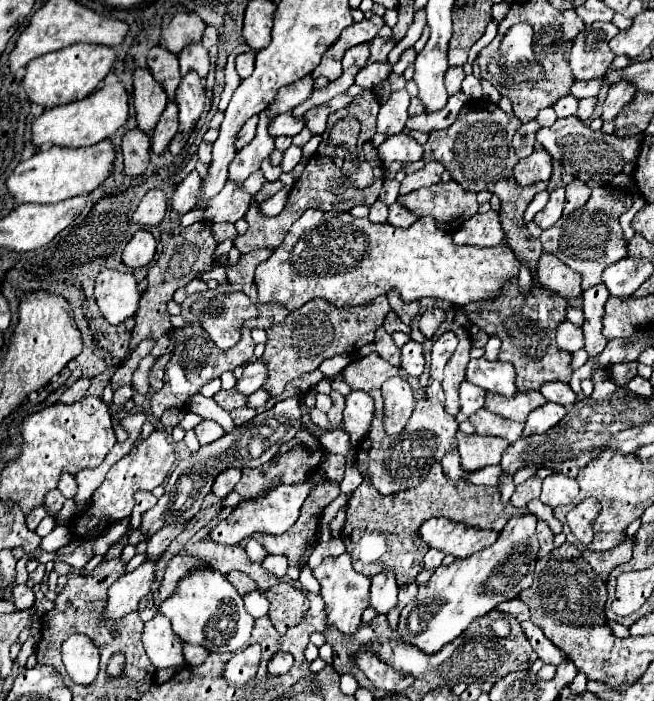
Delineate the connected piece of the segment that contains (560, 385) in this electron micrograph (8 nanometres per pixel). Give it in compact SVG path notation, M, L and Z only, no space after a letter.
M548 382L548 384L542 384L540 394L548 402L556 402L556 404L562 404L562 406L570 406L570 404L576 402L576 394L570 388L570 384L566 384L566 382Z

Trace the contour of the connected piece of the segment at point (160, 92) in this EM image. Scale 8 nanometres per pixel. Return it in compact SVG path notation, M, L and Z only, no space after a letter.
M148 68L136 70L134 76L134 106L136 106L136 120L144 132L152 132L160 114L168 104L168 96L162 84L156 84L154 76Z

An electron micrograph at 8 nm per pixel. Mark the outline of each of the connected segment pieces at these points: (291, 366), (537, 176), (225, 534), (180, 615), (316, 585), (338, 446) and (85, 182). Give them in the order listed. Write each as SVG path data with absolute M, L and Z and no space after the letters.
M378 296L376 302L354 308L336 308L330 302L316 298L298 310L292 310L284 322L266 330L268 339L262 362L268 362L268 378L262 388L270 396L280 396L290 380L316 370L326 358L336 354L352 356L360 346L374 340L374 332L378 326L382 326L388 312L390 306L386 296Z
M532 152L518 160L514 166L514 178L520 186L530 186L538 180L548 180L552 174L552 156L548 152Z
M310 478L306 482L298 482L298 484L280 484L280 486L272 488L266 496L260 496L256 500L240 502L230 516L226 516L224 520L216 522L210 528L208 538L214 540L214 542L220 542L220 544L238 544L240 540L250 538L254 532L266 532L266 534L286 532L298 520L300 506L308 498L310 486L312 486Z
M200 566L186 574L178 582L176 592L160 604L160 612L170 618L172 630L180 640L204 646L208 652L218 654L244 648L254 626L254 618L246 612L242 596L226 580L226 576L212 566Z
M302 566L302 570L300 570L300 584L302 584L308 592L320 594L320 582L316 582L316 578L312 576L312 570L310 570L308 566Z
M336 428L336 430L330 430L330 432L322 434L320 442L322 442L322 446L324 446L326 452L342 454L342 456L348 456L348 452L352 448L350 438L348 438L348 434L342 428Z
M102 140L86 148L60 148L50 146L36 152L32 158L20 162L6 180L6 188L14 204L56 204L72 196L86 196L110 174L114 164L114 148L110 140Z

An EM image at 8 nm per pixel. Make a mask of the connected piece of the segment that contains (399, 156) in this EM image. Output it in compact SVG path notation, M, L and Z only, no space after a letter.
M392 134L378 146L380 160L386 162L416 162L422 156L422 146L408 134Z

